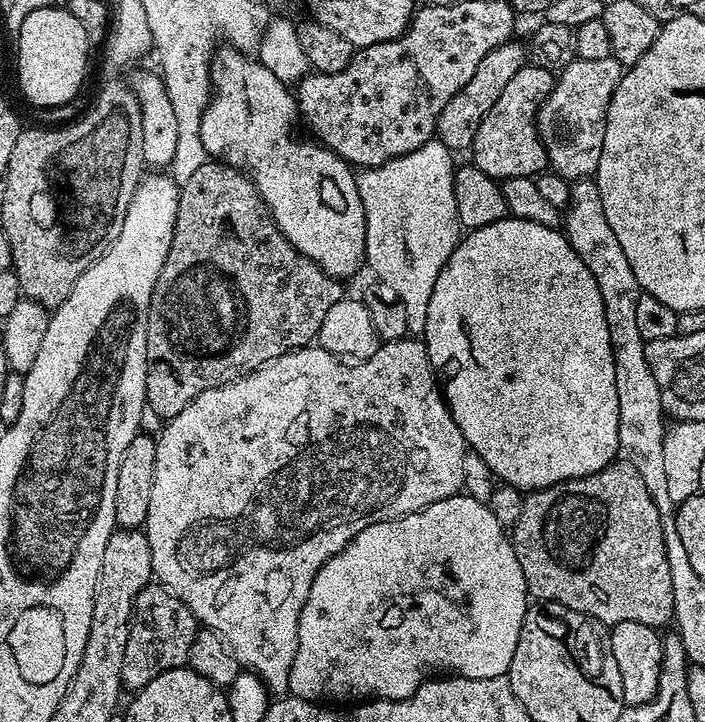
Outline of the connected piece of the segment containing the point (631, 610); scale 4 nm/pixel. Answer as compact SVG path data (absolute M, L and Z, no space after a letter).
M617 458L594 475L586 475L582 479L560 481L548 488L531 491L524 499L521 517L512 529L510 539L518 564L522 567L523 580L527 584L529 595L537 601L558 603L568 609L578 610L579 613L586 613L610 628L618 622L640 622L642 625L658 630L667 623L669 625L675 617L673 579L670 576L670 564L666 559L664 519L658 506L654 505L650 492L646 489L642 474L629 460Z

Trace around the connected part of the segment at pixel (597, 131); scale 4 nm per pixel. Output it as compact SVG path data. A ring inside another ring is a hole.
M612 55L594 59L577 57L559 71L551 91L540 105L537 128L545 142L548 163L555 173L569 182L587 179L596 173L610 98L623 73L624 65Z

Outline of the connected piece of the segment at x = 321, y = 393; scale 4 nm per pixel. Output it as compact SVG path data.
M403 338L381 343L380 349L373 354L370 359L353 364L345 362L341 357L335 356L333 352L328 352L321 346L293 348L290 352L282 353L277 360L269 360L267 364L263 364L260 368L248 372L245 376L239 376L238 379L226 382L217 388L205 388L202 394L198 394L193 398L175 418L167 421L167 423L163 425L164 429L162 429L161 432L158 432L158 439L156 441L156 461L154 462L154 491L150 494L148 520L143 526L143 531L146 533L148 541L150 542L153 577L155 577L159 583L163 584L169 592L174 593L178 599L182 602L186 602L186 606L190 606L190 610L195 614L197 621L199 621L203 627L212 628L216 631L216 633L228 643L228 648L234 654L236 661L245 669L256 673L257 676L264 681L269 693L284 694L288 692L290 666L294 666L294 654L298 650L298 618L300 617L302 606L310 594L310 586L314 582L318 570L322 570L322 566L325 562L334 554L341 552L356 535L362 530L366 530L366 526L377 524L383 520L393 520L394 518L405 516L406 514L414 514L418 510L425 508L427 504L442 502L446 498L457 495L457 493L463 489L464 453L466 451L464 435L459 426L454 422L451 412L448 411L447 404L444 403L444 392L441 391L437 385L437 389L432 385L432 376L434 380L434 365L432 361L428 359L428 347L424 345L423 339L420 338Z

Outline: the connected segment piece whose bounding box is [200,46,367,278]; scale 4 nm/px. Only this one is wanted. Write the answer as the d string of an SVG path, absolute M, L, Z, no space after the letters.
M232 46L223 47L217 47L211 59L211 100L201 116L200 134L207 155L238 169L255 184L258 194L272 211L280 233L302 255L313 260L330 277L354 275L360 264L362 268L365 263L367 220L353 165L325 144L295 136L292 127L296 120L298 124L298 101L293 89L274 78L259 59Z

